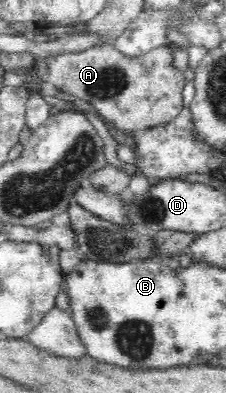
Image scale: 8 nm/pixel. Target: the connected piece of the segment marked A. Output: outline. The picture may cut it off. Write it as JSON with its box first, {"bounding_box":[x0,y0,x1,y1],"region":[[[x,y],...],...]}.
{"bounding_box":[32,43,185,134],"region":[[[113,43],[86,51],[58,53],[42,58],[32,68],[35,79],[52,83],[60,92],[88,101],[114,129],[129,134],[164,125],[180,115],[185,89],[184,74],[174,67],[172,47],[154,48],[139,57],[124,55]]]}

